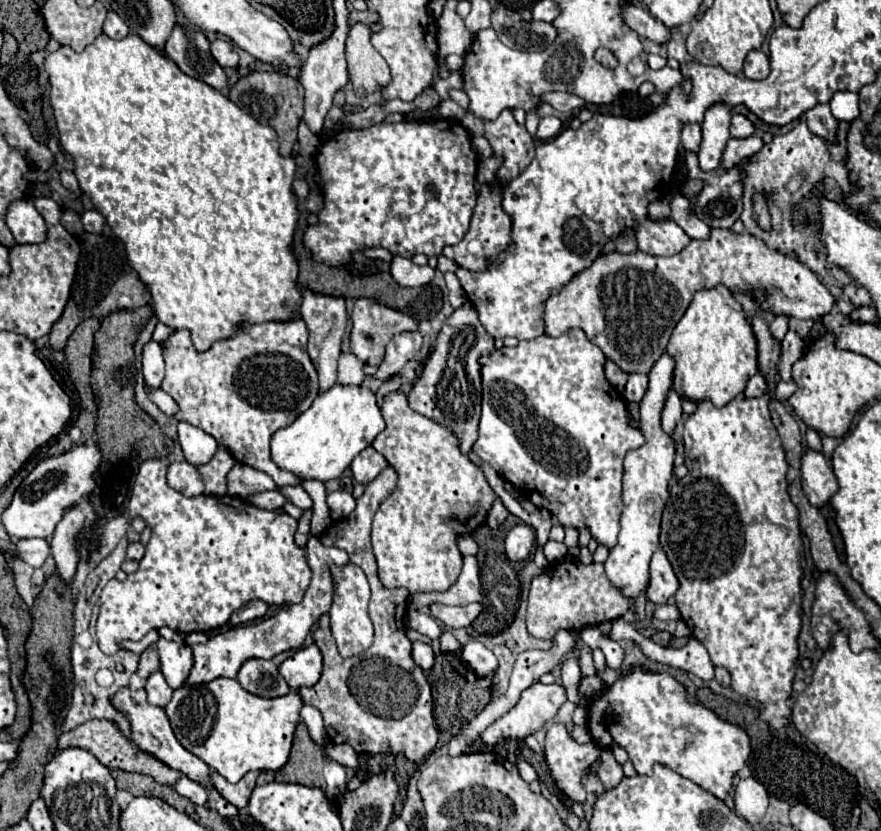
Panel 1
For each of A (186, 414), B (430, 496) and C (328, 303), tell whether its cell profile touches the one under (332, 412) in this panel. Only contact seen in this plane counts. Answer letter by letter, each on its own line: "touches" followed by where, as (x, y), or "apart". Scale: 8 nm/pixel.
A: touches (284, 427)
B: touches (384, 425)
C: touches (327, 388)

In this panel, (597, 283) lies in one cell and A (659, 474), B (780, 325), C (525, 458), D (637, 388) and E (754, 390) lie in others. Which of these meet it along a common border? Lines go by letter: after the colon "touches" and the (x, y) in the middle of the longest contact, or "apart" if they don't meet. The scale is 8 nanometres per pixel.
A: touches (655, 362)
B: touches (783, 315)
C: touches (585, 335)
D: touches (638, 372)
E: apart

